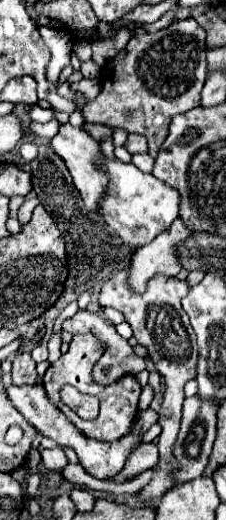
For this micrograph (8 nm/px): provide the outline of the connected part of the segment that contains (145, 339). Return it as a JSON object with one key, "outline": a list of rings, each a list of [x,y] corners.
{"outline":[[[129,267],[121,269],[119,273],[115,273],[103,285],[101,295],[99,295],[99,303],[103,307],[115,307],[117,311],[121,311],[125,315],[125,321],[133,329],[133,337],[137,339],[139,345],[143,345],[149,351],[149,357],[155,363],[155,369],[165,379],[165,399],[163,399],[163,405],[159,409],[159,423],[163,427],[163,431],[159,435],[159,443],[157,443],[157,447],[159,447],[159,473],[155,473],[153,481],[139,493],[139,501],[151,501],[151,499],[161,497],[163,493],[167,493],[173,487],[171,485],[171,475],[169,475],[173,467],[169,465],[169,457],[171,457],[171,449],[173,449],[173,443],[175,443],[177,433],[179,433],[181,405],[183,405],[183,399],[185,399],[183,385],[197,375],[195,373],[197,345],[195,345],[195,331],[191,329],[189,317],[181,307],[181,299],[189,291],[187,279],[155,275],[147,283],[145,293],[135,293],[127,285],[129,271],[131,271]]]}

